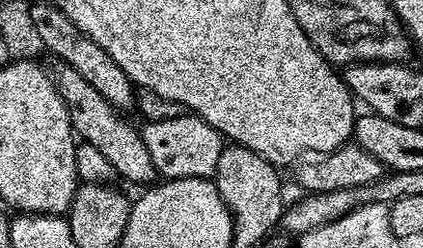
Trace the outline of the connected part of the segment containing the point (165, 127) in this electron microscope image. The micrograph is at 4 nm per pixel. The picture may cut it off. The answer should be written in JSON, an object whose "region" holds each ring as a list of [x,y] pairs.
{"region":[[[183,116],[187,117],[163,117],[160,121],[142,126],[145,151],[149,151],[149,159],[153,159],[155,172],[163,179],[214,178],[217,159],[221,159],[221,151],[225,148],[225,139],[200,117]]]}

